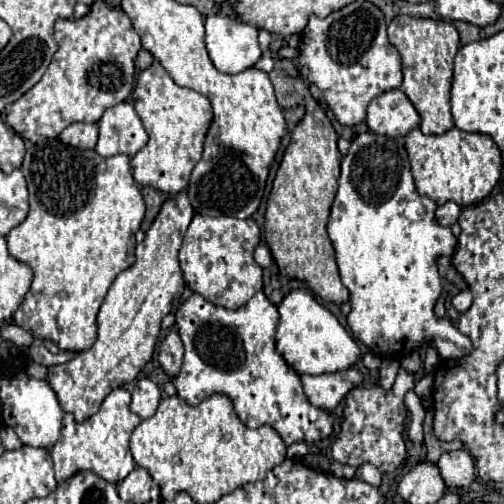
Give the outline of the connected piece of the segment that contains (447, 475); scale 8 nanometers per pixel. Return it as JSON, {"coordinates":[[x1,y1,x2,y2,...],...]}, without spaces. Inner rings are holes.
{"coordinates":[[466,450,442,454,438,466,448,488,468,488,474,482,474,458]]}

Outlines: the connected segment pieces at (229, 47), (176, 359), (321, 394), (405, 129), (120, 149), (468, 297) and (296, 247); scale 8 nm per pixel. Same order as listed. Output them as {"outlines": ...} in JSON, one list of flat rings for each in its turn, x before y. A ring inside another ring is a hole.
{"outlines":[[[218,14,206,18,206,48,214,66,224,74,238,74,242,70,248,70,262,56,258,48,258,28,234,18,218,16]],[[172,328,172,330,166,334,166,338,162,340,160,352,158,352,160,366,162,366,162,370,164,370,170,378,174,378,174,374,180,372,182,354,184,354,184,348,182,348,180,334,178,334,176,328]],[[350,368,344,372,334,374,320,374,320,376,302,376,304,392,312,406,334,412,336,406,342,402,346,392,358,384,362,384,364,374,358,368]],[[390,90,376,96,368,104,366,124,374,134,388,134,398,138,416,128,420,124,420,116,402,90]],[[128,102,108,108,98,120,98,144,94,150,104,158,114,154,134,156,146,142,148,134,142,120]],[[464,290,464,292,460,292,460,294,456,294,456,296,452,298,452,306,454,306,458,312,466,312,466,310,470,308,470,304,472,304,472,294,470,294,470,290]],[[310,96,304,100,304,108,306,114,292,134,292,144,286,148,268,196,262,235,282,274,304,282,324,302,342,304,350,298,350,292,340,282,334,248,326,232,330,206,338,188,342,154,336,148,338,136,318,102]]]}

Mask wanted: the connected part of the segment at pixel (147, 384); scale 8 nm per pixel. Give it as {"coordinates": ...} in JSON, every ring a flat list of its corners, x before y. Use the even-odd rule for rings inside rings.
{"coordinates":[[140,378,134,392,132,392,132,404,130,404,130,410,134,414,138,414,142,420,144,418,150,418,158,404,160,404,160,398,162,398,162,392,160,388,148,380,148,378]]}

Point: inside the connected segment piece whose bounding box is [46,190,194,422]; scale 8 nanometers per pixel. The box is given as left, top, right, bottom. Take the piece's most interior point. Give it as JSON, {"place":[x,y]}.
{"place":[129,320]}

